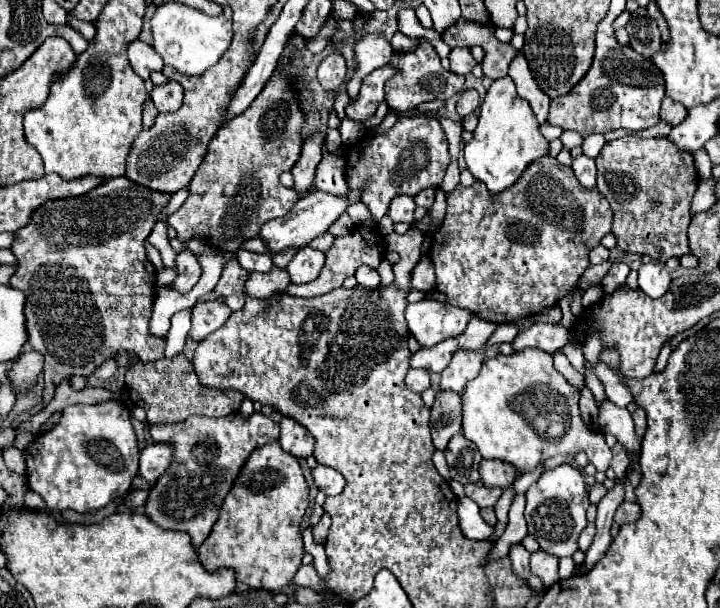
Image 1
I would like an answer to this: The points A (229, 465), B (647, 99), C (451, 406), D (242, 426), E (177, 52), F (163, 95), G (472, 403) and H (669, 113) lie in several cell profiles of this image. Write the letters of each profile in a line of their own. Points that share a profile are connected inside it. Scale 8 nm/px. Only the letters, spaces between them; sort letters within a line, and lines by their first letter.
A D
B
C
E
F
G
H

